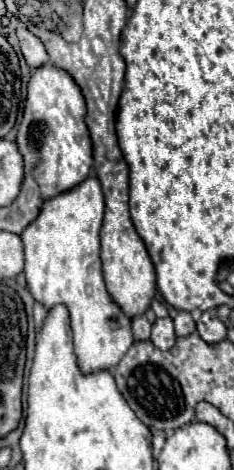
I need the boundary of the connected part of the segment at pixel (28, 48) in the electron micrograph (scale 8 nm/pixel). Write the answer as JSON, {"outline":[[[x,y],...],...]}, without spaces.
{"outline":[[[24,23],[16,25],[16,35],[20,39],[20,49],[22,49],[22,55],[24,55],[26,63],[30,65],[30,69],[36,69],[36,67],[48,63],[48,53],[44,49],[44,43],[40,43],[40,39],[36,39],[36,35],[32,35],[28,31],[28,27],[24,27]]]}

